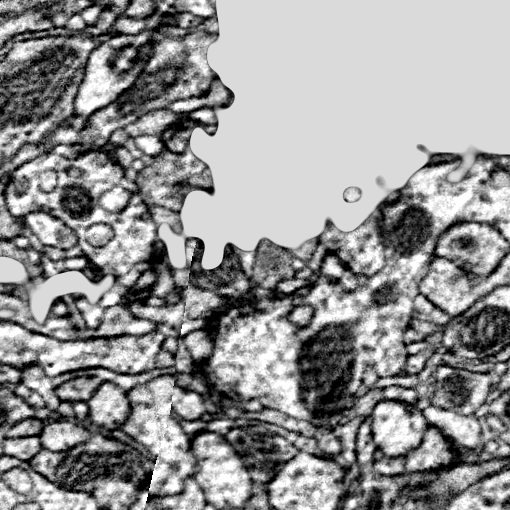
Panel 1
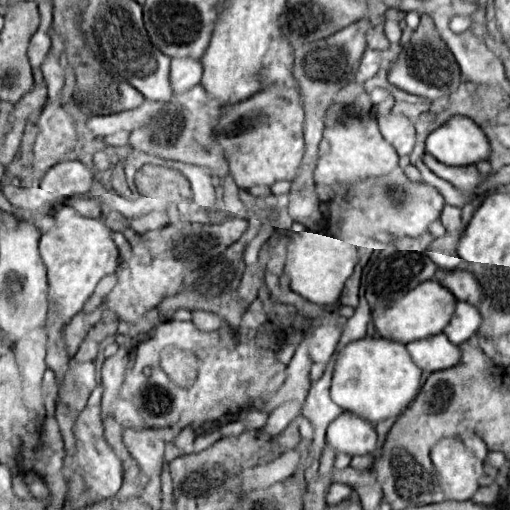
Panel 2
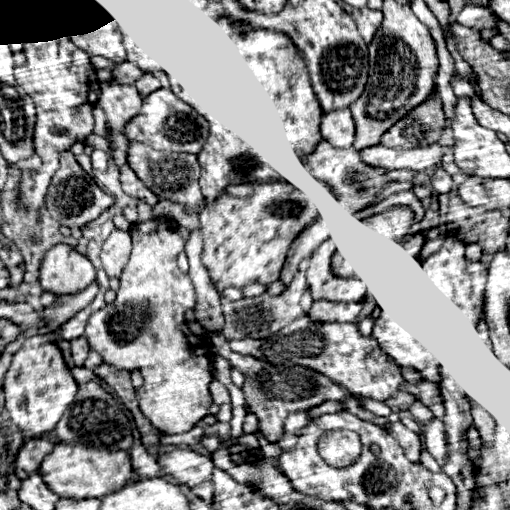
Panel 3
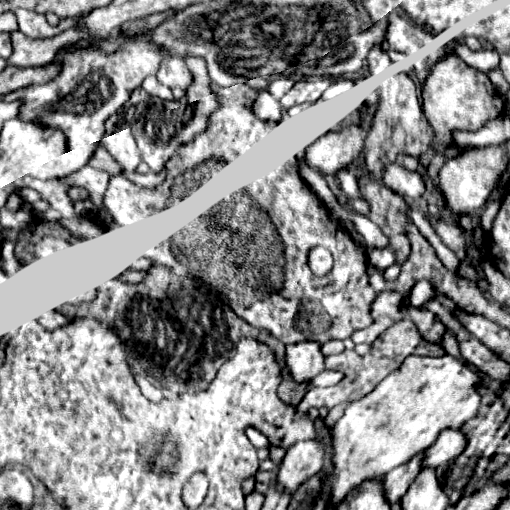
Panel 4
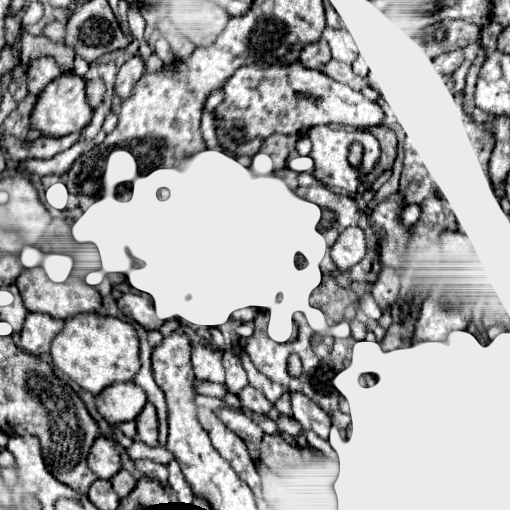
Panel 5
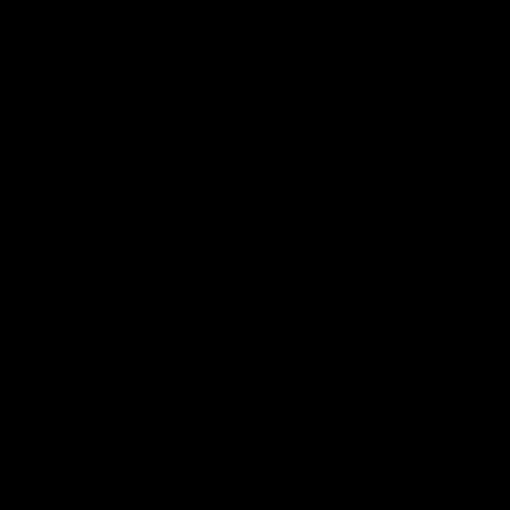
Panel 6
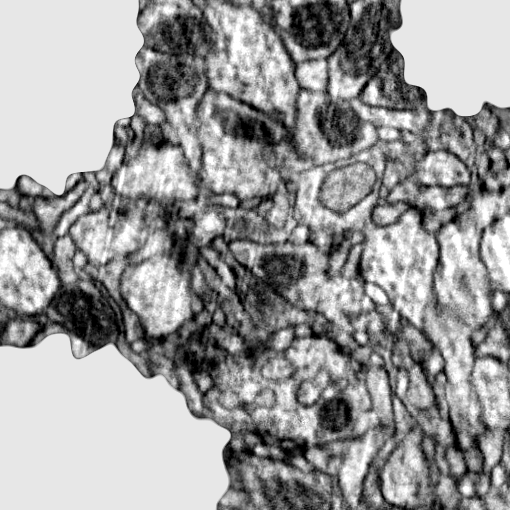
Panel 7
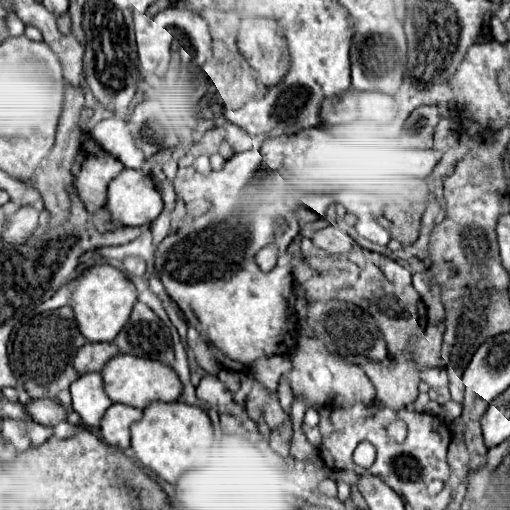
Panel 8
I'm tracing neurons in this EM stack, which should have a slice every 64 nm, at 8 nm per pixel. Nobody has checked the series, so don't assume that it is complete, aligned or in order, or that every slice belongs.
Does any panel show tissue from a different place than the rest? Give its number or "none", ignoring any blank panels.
4

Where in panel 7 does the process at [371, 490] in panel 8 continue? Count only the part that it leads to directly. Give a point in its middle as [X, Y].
[357, 463]

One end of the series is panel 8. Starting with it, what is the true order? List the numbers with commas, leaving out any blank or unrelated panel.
8, 1, 5, 3, 2, 7

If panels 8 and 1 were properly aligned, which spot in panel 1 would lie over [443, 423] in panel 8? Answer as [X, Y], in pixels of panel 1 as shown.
[107, 151]

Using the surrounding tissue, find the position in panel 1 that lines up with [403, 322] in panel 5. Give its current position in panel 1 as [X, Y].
[118, 112]

